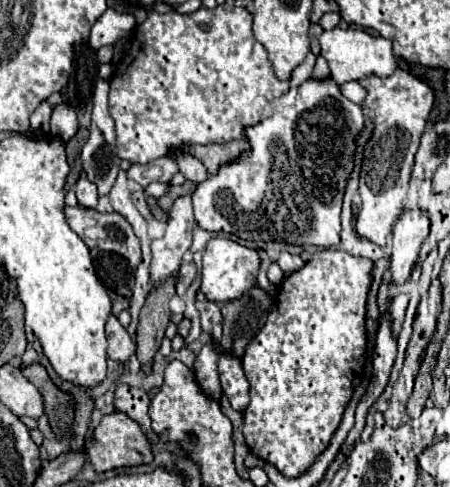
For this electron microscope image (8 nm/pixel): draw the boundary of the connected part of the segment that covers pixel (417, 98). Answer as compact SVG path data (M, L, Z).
M396 69L394 75L384 79L368 75L358 83L368 91L366 99L362 101L362 107L374 113L372 117L374 131L364 147L360 171L362 209L356 217L356 233L384 247L386 239L392 235L394 221L400 217L406 203L414 155L420 145L420 137L424 133L430 111L434 107L434 91L426 81L402 69Z

